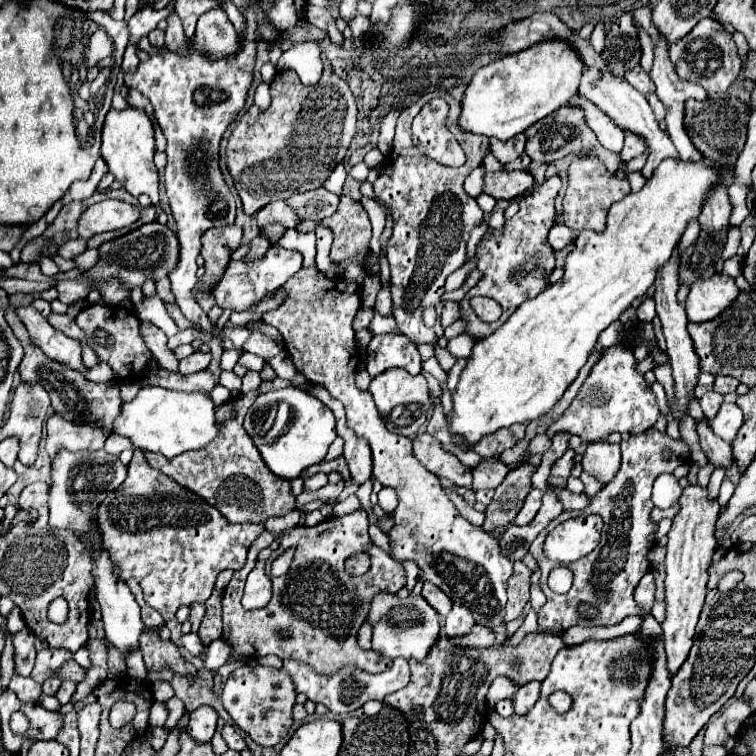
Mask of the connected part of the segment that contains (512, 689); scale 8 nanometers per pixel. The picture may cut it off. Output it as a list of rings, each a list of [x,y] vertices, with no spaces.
[[[496,677],[494,683],[490,685],[490,691],[488,691],[486,701],[488,701],[490,707],[494,707],[500,699],[514,697],[514,693],[518,693],[518,689],[520,689],[520,685],[514,683],[512,679],[508,679],[508,677]]]

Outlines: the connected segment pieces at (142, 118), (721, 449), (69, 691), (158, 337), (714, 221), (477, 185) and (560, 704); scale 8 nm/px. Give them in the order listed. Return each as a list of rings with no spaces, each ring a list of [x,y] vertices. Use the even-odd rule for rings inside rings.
[[[132,107],[124,111],[116,109],[108,111],[102,129],[102,159],[106,161],[108,171],[114,175],[114,179],[122,181],[124,189],[130,195],[138,197],[140,193],[146,193],[154,201],[158,199],[158,169],[154,165],[154,153],[156,153],[154,129],[146,113]]]
[[[700,419],[696,425],[698,437],[700,437],[700,447],[706,453],[706,457],[714,463],[714,465],[722,465],[722,467],[730,467],[732,463],[732,449],[726,441],[722,441],[718,435],[712,433],[708,419]]]
[[[62,681],[60,689],[58,689],[58,693],[56,693],[56,697],[58,697],[58,701],[60,701],[62,705],[66,705],[66,703],[72,699],[72,695],[74,695],[74,691],[76,691],[76,685],[78,685],[78,683],[74,683],[74,681]]]
[[[142,321],[140,323],[140,333],[142,333],[142,339],[146,343],[146,347],[150,349],[150,353],[160,359],[160,365],[170,369],[170,371],[178,371],[178,359],[174,357],[174,353],[166,347],[166,333],[162,329],[158,329],[154,323],[150,321]]]
[[[716,185],[714,187],[714,195],[710,195],[706,199],[706,205],[698,217],[702,231],[706,233],[718,233],[722,229],[728,227],[728,219],[730,219],[730,211],[732,205],[728,201],[728,193],[726,193],[726,185]]]
[[[474,169],[474,173],[470,173],[464,181],[464,187],[466,191],[472,195],[472,197],[478,197],[482,193],[482,185],[484,185],[484,169]]]
[[[554,691],[550,695],[550,705],[560,714],[567,712],[572,706],[572,698],[564,691]]]

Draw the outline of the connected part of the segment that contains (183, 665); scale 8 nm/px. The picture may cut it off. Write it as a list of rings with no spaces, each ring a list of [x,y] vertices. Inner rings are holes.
[[[144,631],[140,637],[140,651],[148,671],[170,669],[174,675],[196,675],[196,667],[180,655],[178,645],[172,641],[162,641],[156,633]]]

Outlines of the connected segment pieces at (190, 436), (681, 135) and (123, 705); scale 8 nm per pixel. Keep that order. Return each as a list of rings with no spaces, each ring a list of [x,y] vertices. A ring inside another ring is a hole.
[[[142,387],[138,395],[122,405],[118,421],[114,421],[114,433],[128,437],[138,449],[162,453],[172,459],[180,453],[202,449],[218,437],[216,405],[208,391],[178,393],[164,387]]]
[[[660,33],[658,39],[654,41],[654,67],[650,71],[650,77],[652,81],[656,83],[656,95],[658,99],[668,107],[668,113],[666,113],[666,125],[668,125],[668,135],[672,139],[672,143],[676,145],[680,157],[684,161],[704,161],[704,157],[698,153],[698,149],[694,149],[694,145],[690,145],[690,137],[686,137],[686,131],[684,131],[684,125],[682,125],[682,113],[684,113],[684,101],[686,99],[706,99],[708,93],[700,87],[700,85],[688,85],[688,81],[682,81],[676,73],[674,73],[674,65],[672,61],[668,59],[668,43],[666,43],[666,37]]]
[[[118,701],[114,703],[112,711],[110,711],[110,725],[112,727],[124,727],[128,721],[132,721],[132,717],[136,715],[136,707],[134,703],[128,703],[128,701]]]

